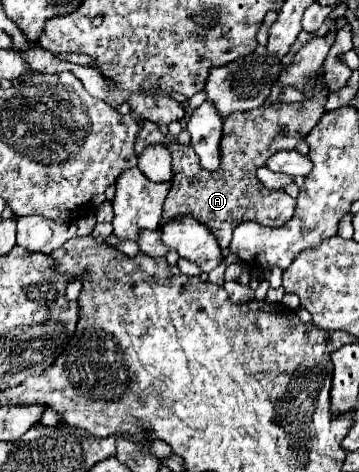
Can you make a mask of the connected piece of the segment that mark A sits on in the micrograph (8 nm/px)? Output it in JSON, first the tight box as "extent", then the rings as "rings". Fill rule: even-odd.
{"extent":[134,70,330,248],"rings":[[[324,70],[318,72],[318,80],[312,88],[304,88],[304,102],[296,104],[264,104],[262,108],[254,108],[250,112],[234,112],[234,116],[226,116],[222,128],[222,166],[214,172],[206,172],[198,164],[198,156],[192,146],[182,146],[178,142],[170,142],[156,124],[142,122],[134,151],[140,155],[144,144],[164,144],[172,154],[172,188],[164,202],[164,212],[160,224],[166,224],[170,218],[178,216],[194,216],[200,224],[206,224],[210,232],[218,238],[220,248],[228,248],[232,240],[232,230],[242,222],[258,222],[262,226],[282,226],[286,224],[296,208],[296,200],[286,196],[282,190],[268,190],[258,178],[256,168],[264,166],[266,158],[276,154],[278,150],[294,148],[302,140],[302,132],[310,132],[322,114],[326,112],[326,98],[330,94],[328,88],[318,92],[318,84],[322,84]]]}

